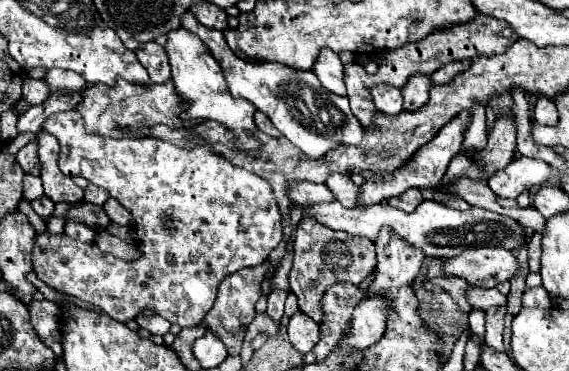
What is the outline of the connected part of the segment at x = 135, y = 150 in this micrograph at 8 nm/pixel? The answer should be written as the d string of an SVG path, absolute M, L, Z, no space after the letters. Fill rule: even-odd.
M77 110L51 114L51 118L43 122L43 130L53 134L61 144L59 170L63 174L83 176L95 186L109 190L111 196L133 214L133 230L139 238L141 256L131 262L117 260L113 254L101 252L97 244L75 242L73 238L67 238L67 234L55 236L41 232L33 246L33 270L53 290L77 296L119 322L133 320L145 306L151 306L151 312L181 328L197 326L211 310L221 280L241 268L261 264L283 238L281 214L271 186L257 174L233 166L201 140L195 140L193 150L181 150L155 138L107 138L87 134L83 132L83 118L79 118Z

